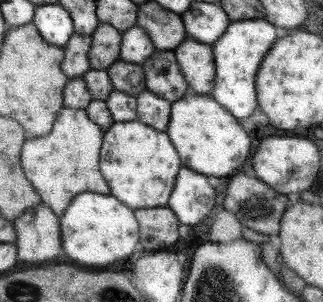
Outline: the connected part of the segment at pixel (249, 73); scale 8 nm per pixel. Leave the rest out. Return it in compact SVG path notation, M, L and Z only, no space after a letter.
M263 19L237 20L230 26L217 42L211 44L214 51L215 81L214 90L210 96L214 98L231 116L247 118L255 108L255 72L275 42L275 28L269 21Z

